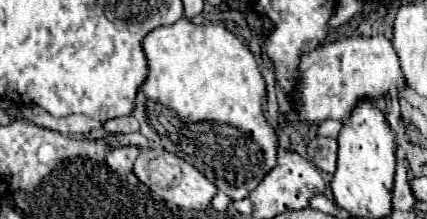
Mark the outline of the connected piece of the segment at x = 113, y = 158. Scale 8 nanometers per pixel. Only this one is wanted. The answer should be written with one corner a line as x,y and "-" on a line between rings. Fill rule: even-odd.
116,147
106,155
106,163
118,175
128,175
134,167
134,161
136,161
138,153
140,151
136,147

